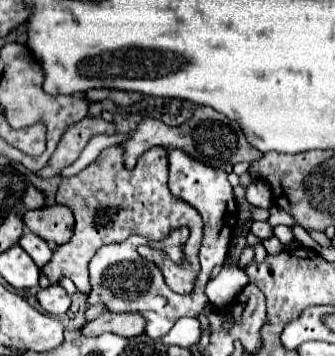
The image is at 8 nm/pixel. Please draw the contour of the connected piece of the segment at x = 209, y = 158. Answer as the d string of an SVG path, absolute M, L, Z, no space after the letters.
M208 106L196 108L194 116L178 128L170 128L164 122L154 120L154 118L144 118L138 124L138 128L130 134L130 138L122 144L124 166L134 168L136 160L152 146L162 146L162 148L170 148L170 150L180 148L180 150L188 152L192 158L196 158L204 164L214 164L214 166L226 166L228 162L232 162L232 164L254 162L260 156L260 152L246 142L244 134L234 126L232 120L228 120L224 114L220 114L220 112L216 112L214 108L208 108Z

